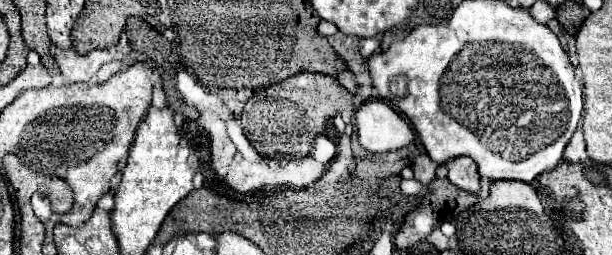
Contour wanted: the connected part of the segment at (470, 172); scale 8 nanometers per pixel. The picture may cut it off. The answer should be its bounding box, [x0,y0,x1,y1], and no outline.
[447,158,481,194]

